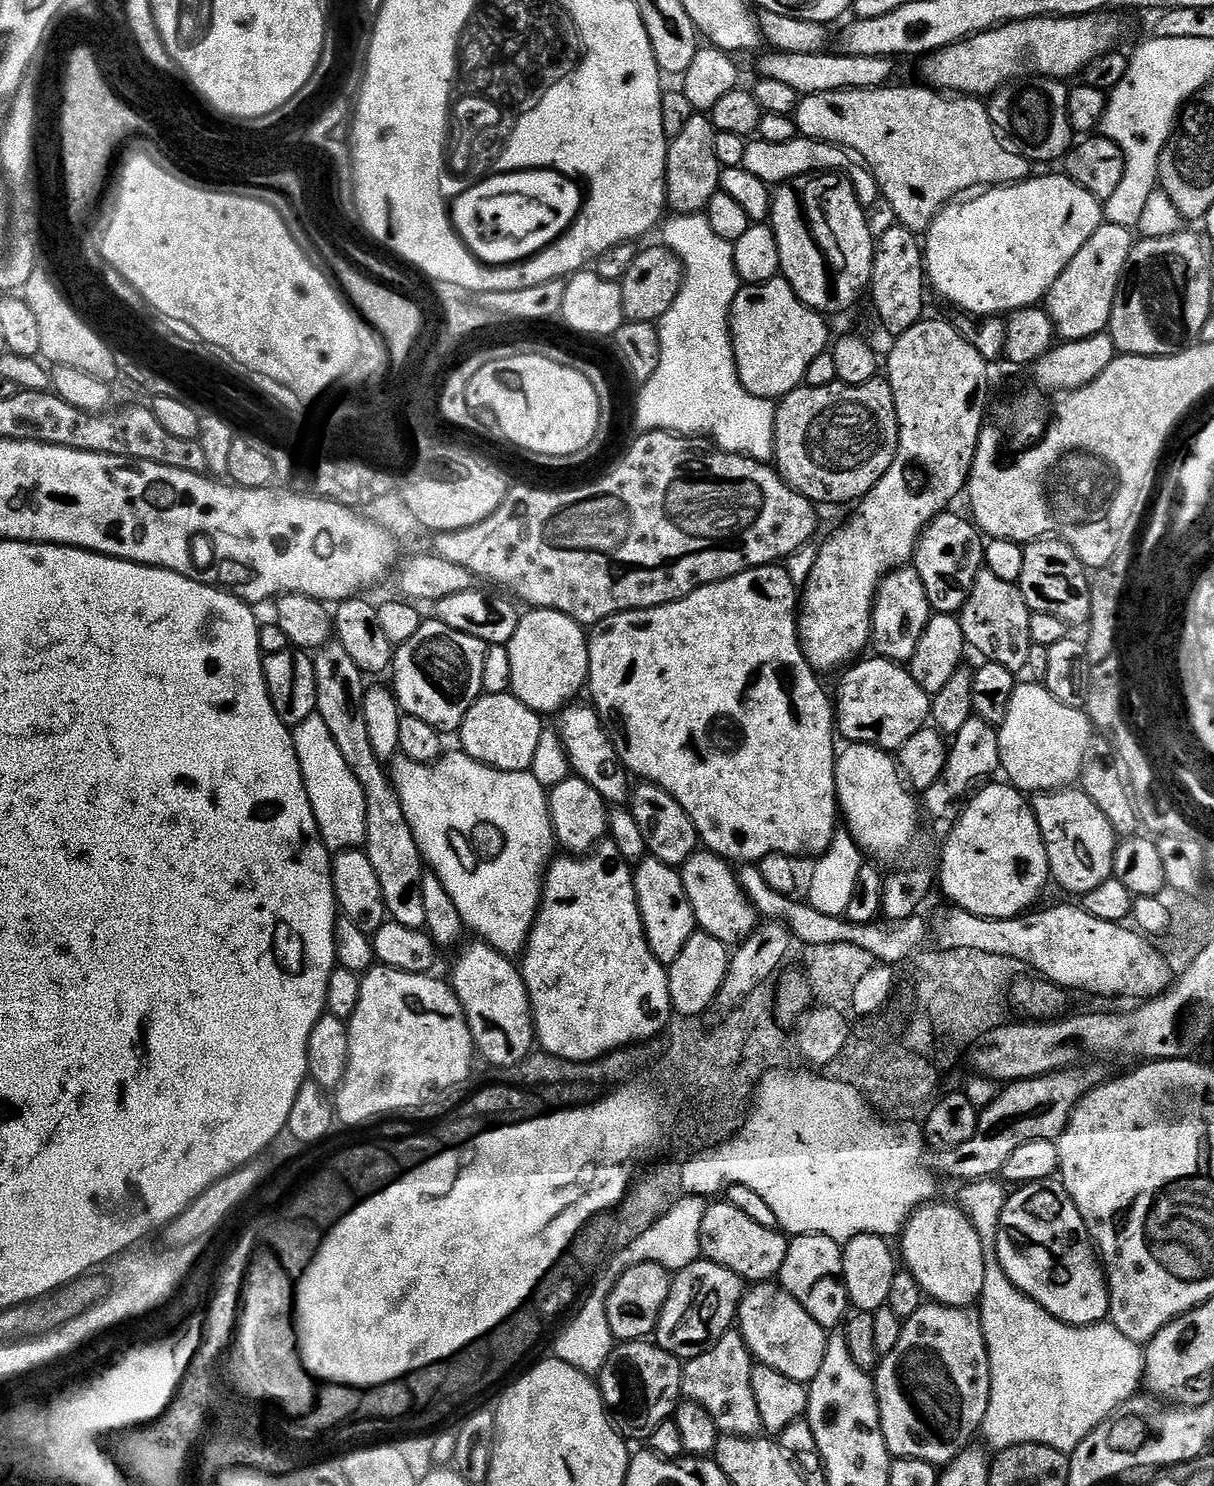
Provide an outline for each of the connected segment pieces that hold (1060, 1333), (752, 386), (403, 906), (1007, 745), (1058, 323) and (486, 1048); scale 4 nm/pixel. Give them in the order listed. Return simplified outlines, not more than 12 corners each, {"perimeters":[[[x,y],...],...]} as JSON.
{"perimeters":[[[1019,1292],[978,1301],[989,1449],[1071,1454],[1144,1384],[1144,1348]],[[777,278],[744,284],[730,331],[742,386],[789,396],[828,324]],[[329,642],[316,710],[366,798],[364,844],[391,919],[423,929],[426,871],[363,717],[366,673]],[[1017,683],[1000,767],[1025,794],[1075,785],[1094,725]],[[1101,223],[1042,301],[1061,341],[1101,335],[1134,243]],[[465,943],[450,977],[475,1051],[513,1068],[536,1029],[521,969]]]}

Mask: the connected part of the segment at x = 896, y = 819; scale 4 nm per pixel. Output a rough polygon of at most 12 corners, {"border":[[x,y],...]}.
{"border":[[883,748],[836,757],[836,803],[865,857],[899,861],[922,824]]}

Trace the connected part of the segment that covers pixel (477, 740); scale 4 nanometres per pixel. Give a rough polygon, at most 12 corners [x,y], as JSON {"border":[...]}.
{"border":[[508,692],[481,695],[459,747],[503,772],[527,772],[546,729]]}

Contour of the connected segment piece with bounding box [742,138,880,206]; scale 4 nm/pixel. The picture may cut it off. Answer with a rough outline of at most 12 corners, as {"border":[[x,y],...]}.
{"border":[[827,140],[748,145],[742,167],[779,186],[796,176],[839,174],[860,204],[880,187],[868,165]]}

